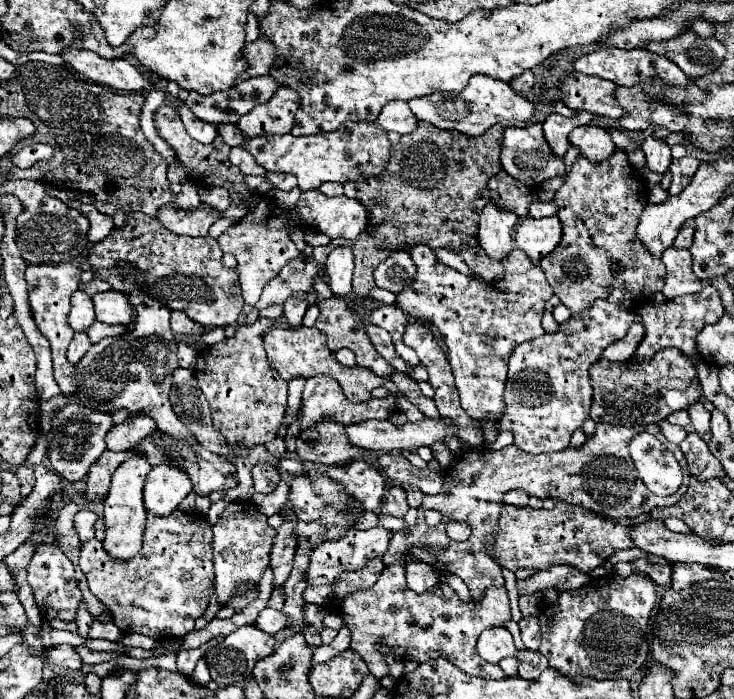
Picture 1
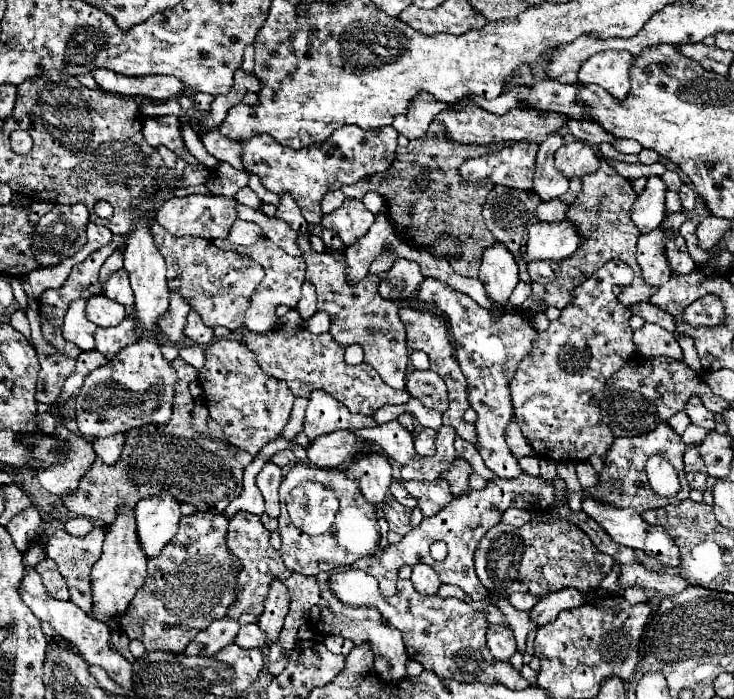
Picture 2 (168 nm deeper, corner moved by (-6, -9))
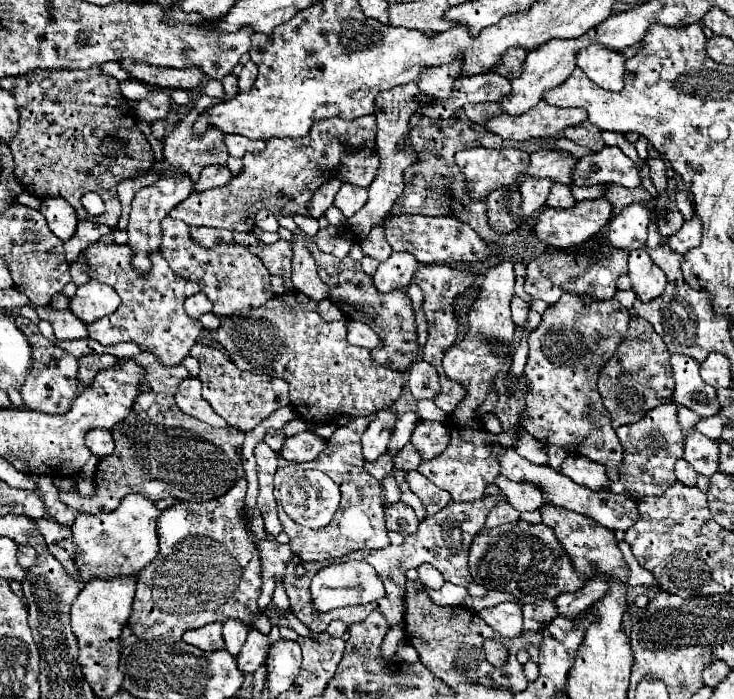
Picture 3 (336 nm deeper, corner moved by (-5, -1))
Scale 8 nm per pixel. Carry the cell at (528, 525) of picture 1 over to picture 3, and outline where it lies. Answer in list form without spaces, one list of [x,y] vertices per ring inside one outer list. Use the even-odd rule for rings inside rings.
[[[521,519],[477,533],[469,551],[469,571],[475,583],[487,589],[511,593],[521,603],[553,599],[561,593],[577,591],[587,583],[587,577],[575,571],[573,561],[555,537],[553,527]]]

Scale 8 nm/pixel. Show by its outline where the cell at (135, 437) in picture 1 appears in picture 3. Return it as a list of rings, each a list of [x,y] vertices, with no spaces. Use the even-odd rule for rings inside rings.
[[[93,429],[93,431],[89,431],[87,437],[85,437],[85,445],[97,457],[107,457],[107,455],[111,455],[115,451],[113,435],[107,429]]]

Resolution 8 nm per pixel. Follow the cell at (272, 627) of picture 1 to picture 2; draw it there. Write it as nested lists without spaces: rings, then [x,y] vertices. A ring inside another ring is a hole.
[[[244,625],[240,627],[234,643],[242,649],[254,649],[254,647],[262,647],[264,643],[264,633],[258,625]]]

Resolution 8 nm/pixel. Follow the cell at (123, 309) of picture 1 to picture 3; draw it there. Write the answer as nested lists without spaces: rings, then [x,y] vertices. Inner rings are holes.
[[[95,279],[85,287],[79,287],[69,303],[69,309],[85,323],[93,323],[113,313],[117,307],[119,307],[117,291]]]

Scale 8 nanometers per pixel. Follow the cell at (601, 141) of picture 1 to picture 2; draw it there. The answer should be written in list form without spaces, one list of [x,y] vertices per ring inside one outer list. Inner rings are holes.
[[[574,141],[562,145],[556,151],[554,165],[562,175],[566,175],[566,179],[582,179],[584,175],[598,171],[600,161],[596,157],[596,151],[590,145],[582,141]]]

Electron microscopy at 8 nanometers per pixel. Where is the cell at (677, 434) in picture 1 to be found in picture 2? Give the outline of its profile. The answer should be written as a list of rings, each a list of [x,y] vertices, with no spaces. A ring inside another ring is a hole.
[[[688,425],[688,429],[682,433],[682,441],[684,441],[686,445],[694,445],[694,443],[700,443],[706,435],[708,435],[706,429],[700,429],[700,427],[696,427],[696,425]]]

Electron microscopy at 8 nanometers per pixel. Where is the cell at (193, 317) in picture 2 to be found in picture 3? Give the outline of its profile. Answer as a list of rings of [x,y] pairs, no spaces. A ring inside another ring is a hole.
[[[195,293],[195,295],[185,299],[185,311],[187,311],[189,317],[201,319],[201,315],[211,311],[211,303],[209,303],[209,299],[203,293]]]

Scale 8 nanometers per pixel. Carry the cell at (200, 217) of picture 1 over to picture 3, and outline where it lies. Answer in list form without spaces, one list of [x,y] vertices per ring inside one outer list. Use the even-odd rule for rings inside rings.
[[[367,115],[361,119],[353,121],[343,121],[343,119],[325,119],[313,125],[311,133],[301,139],[277,139],[271,137],[267,141],[267,147],[259,153],[245,153],[243,157],[243,173],[235,175],[225,187],[215,187],[209,191],[193,191],[185,201],[181,201],[177,207],[171,209],[169,217],[179,219],[191,227],[215,227],[215,229],[227,229],[227,231],[247,231],[247,221],[253,221],[253,215],[259,209],[269,209],[273,213],[285,211],[285,213],[299,213],[299,215],[309,215],[307,203],[311,201],[313,193],[327,181],[333,179],[341,167],[341,157],[347,155],[351,149],[369,149],[375,151],[375,137],[377,137],[377,117]]]

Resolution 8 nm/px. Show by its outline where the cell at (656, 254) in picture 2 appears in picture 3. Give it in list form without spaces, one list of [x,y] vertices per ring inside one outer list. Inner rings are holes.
[[[639,247],[629,253],[629,277],[633,283],[633,291],[641,301],[659,297],[667,285],[665,271],[661,271],[661,267],[653,263],[647,247]]]

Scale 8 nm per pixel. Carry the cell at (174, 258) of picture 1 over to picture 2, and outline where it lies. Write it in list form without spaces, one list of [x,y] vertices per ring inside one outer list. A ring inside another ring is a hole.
[[[152,225],[154,241],[166,259],[168,287],[178,291],[190,301],[190,307],[202,315],[208,327],[226,327],[230,331],[242,327],[244,313],[250,305],[250,295],[256,291],[264,277],[264,269],[254,259],[236,251],[224,251],[214,247],[208,239],[200,237],[174,237],[162,225]]]

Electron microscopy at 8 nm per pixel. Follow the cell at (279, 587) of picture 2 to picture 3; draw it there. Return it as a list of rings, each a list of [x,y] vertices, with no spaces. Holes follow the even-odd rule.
[[[259,629],[249,631],[249,637],[247,637],[241,653],[237,655],[237,661],[241,663],[241,671],[253,673],[255,669],[259,669],[265,663],[269,649],[271,649],[269,635],[261,633]]]

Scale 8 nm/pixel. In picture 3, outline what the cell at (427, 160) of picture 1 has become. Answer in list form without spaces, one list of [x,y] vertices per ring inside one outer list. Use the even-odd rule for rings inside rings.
[[[423,117],[417,127],[411,129],[409,141],[411,149],[417,155],[417,163],[407,167],[405,173],[405,191],[393,205],[393,215],[429,215],[429,217],[455,217],[475,229],[485,245],[495,241],[497,231],[493,231],[487,223],[487,203],[475,201],[469,197],[467,181],[461,175],[461,169],[455,165],[453,157],[445,155],[445,135],[439,125],[441,121]]]

